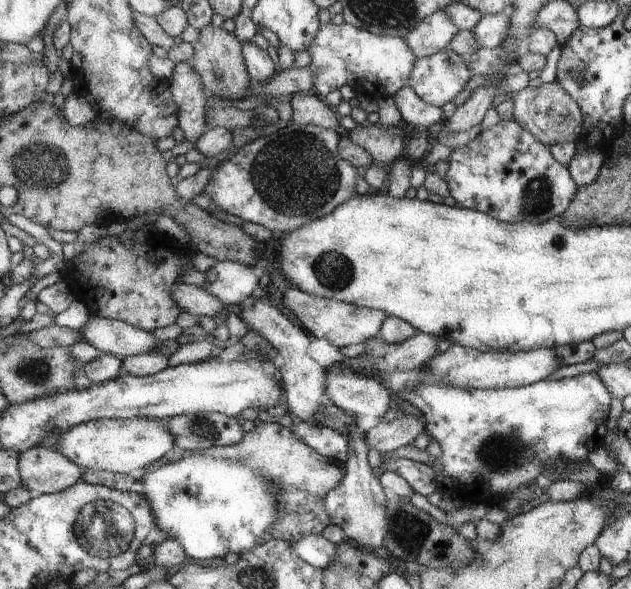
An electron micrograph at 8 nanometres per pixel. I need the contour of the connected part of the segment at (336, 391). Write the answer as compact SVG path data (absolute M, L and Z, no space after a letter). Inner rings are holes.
M345 362L326 368L326 396L340 410L355 417L358 414L384 416L394 397L377 379L356 374Z

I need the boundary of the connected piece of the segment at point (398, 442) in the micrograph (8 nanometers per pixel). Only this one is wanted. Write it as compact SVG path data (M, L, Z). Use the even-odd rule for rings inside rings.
M404 415L388 424L378 423L365 434L365 441L369 445L369 450L378 450L383 455L414 442L415 438L418 438L418 434L422 434L424 431L426 431L425 423L422 418Z

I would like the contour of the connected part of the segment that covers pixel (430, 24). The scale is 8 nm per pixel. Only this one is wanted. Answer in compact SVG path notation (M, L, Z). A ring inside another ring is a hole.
M444 11L434 12L413 29L403 40L418 58L433 56L447 49L461 29Z

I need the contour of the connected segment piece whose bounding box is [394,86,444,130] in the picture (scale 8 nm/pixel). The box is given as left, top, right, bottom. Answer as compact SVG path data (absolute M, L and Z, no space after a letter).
M409 86L402 88L395 102L402 116L402 123L420 129L426 129L442 120L444 112L440 107L434 107L421 100Z

